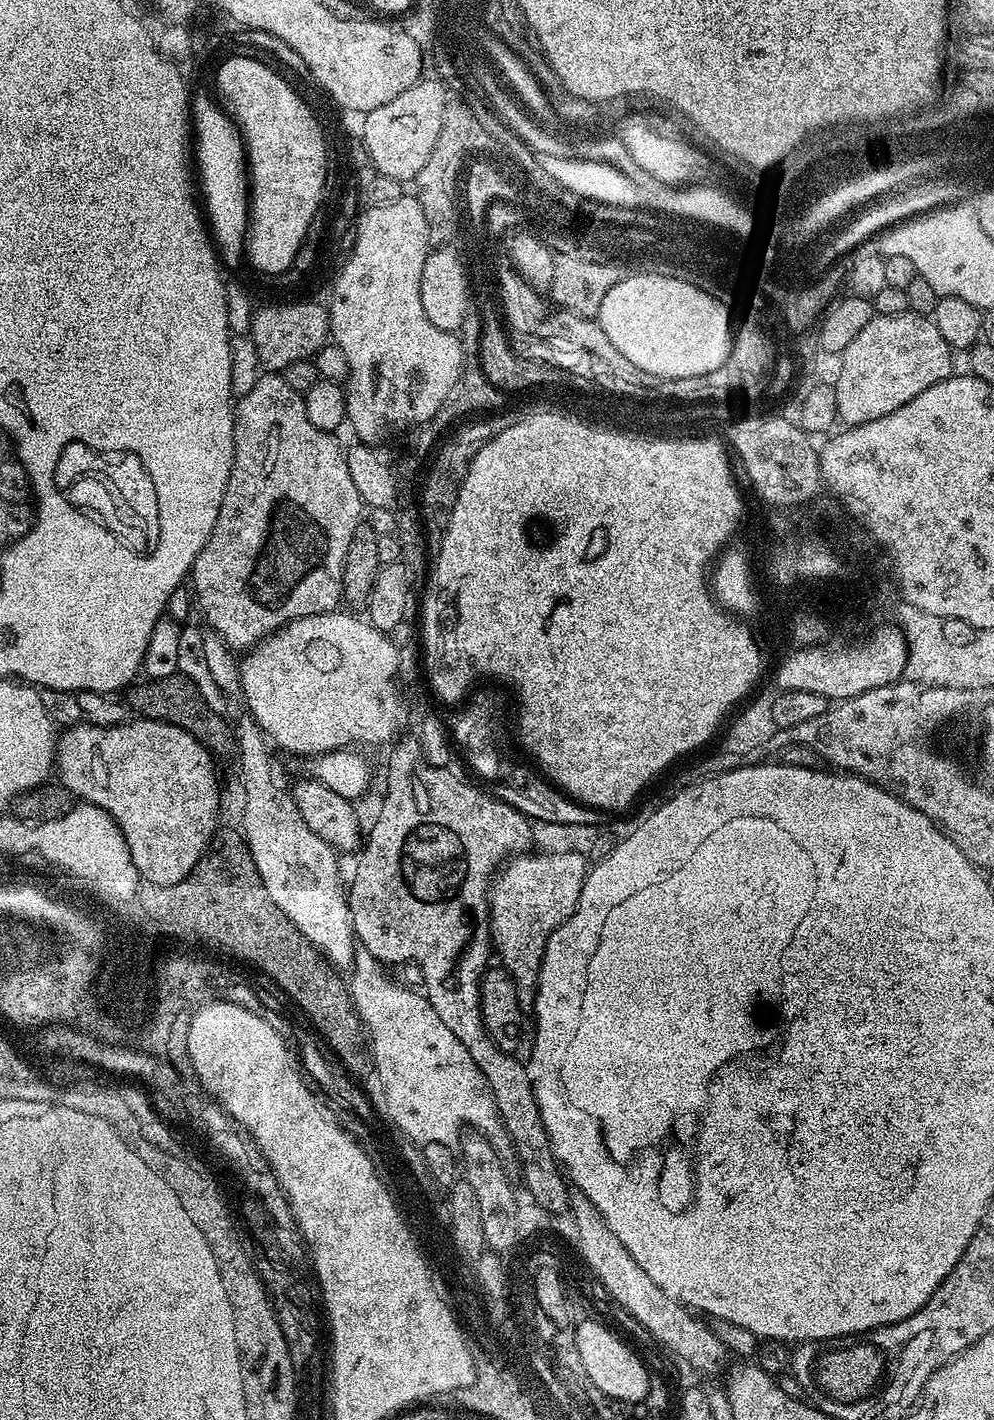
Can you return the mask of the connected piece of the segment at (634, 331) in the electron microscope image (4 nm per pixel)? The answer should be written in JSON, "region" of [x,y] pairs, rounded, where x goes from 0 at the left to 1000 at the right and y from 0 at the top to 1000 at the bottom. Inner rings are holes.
{"region":[[[658,193],[625,196],[606,211],[602,227],[618,244],[642,261],[650,261],[667,268],[698,266],[722,261],[735,249],[738,229],[729,223],[726,214],[714,207],[699,206],[697,202],[682,196]]]}

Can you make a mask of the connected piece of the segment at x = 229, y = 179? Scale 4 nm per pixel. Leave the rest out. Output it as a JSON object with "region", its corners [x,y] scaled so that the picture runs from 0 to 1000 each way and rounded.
{"region":[[[201,63],[197,65],[194,65],[194,68],[191,70],[191,89],[193,91],[193,94],[195,96],[195,101],[197,99],[197,113],[199,114],[199,118],[201,120],[201,127],[203,128],[203,135],[205,137],[205,141],[203,140],[205,144],[205,149],[209,156],[209,159],[211,161],[211,165],[214,168],[214,173],[218,176],[218,180],[221,185],[229,189],[237,189],[241,185],[244,185],[245,180],[247,177],[247,171],[248,171],[248,163],[249,158],[252,157],[252,125],[248,120],[248,104],[245,104],[244,96],[241,94],[241,89],[232,81],[214,69],[205,63]]]}

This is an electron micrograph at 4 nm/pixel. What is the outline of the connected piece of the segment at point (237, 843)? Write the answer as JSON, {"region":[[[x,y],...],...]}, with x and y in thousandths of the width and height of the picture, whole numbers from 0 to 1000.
{"region":[[[218,585],[195,613],[191,613],[183,621],[171,624],[145,621],[139,631],[144,632],[145,639],[153,642],[165,656],[205,656],[205,659],[213,659],[213,662],[248,673],[249,677],[261,676],[306,707],[321,721],[321,725],[331,729],[334,737],[346,744],[344,748],[354,754],[370,754],[375,744],[368,733],[368,725],[354,708],[347,691],[346,693],[342,691],[343,685],[299,655],[296,649],[276,638],[260,615],[260,610],[256,610],[249,594],[240,585]]]}

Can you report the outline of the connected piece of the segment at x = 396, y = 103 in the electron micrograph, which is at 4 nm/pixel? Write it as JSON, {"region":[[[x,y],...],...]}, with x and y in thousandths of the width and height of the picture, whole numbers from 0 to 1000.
{"region":[[[424,55],[416,61],[404,63],[400,69],[372,77],[367,83],[365,106],[374,112],[373,118],[403,128],[427,115],[432,106],[445,94],[445,85],[450,77],[452,64],[442,55]]]}

